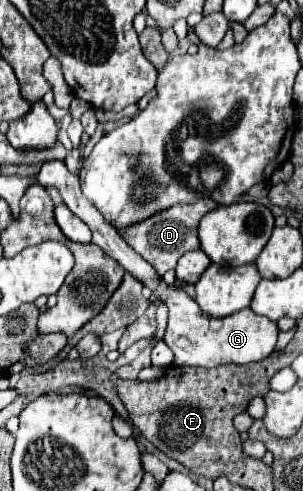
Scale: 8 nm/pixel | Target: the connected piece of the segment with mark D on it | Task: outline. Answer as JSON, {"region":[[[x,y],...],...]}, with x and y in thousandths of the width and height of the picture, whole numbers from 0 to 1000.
{"region":[[[657,403],[630,415],[578,415],[564,424],[545,424],[505,440],[492,440],[485,448],[439,456],[426,464],[393,468],[393,477],[406,481],[406,489],[465,521],[479,525],[518,554],[518,562],[538,562],[545,554],[571,550],[584,530],[624,513],[624,509],[650,509],[657,505],[657,485],[650,485],[650,460],[657,448],[716,424],[716,411],[703,411],[696,403]]]}

